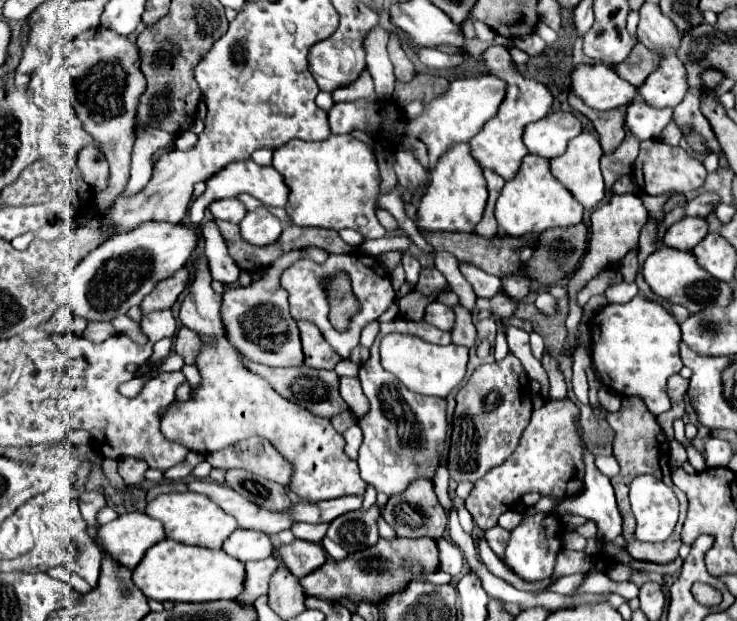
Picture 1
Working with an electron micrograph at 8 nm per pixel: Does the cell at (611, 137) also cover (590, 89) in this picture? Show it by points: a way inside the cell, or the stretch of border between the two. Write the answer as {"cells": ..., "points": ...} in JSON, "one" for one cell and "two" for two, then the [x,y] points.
{"cells":"two","points":[[569,91],[572,91],[573,95],[579,96],[586,106],[597,111],[613,110],[614,108],[628,105]]}

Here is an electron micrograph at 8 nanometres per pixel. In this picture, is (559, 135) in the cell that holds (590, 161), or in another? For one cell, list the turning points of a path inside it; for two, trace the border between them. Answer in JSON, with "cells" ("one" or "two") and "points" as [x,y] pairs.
{"cells":"two","points":[[550,161],[564,154],[564,152],[566,152],[568,142],[572,140],[572,138],[578,136],[578,134],[581,134],[583,131]]}

